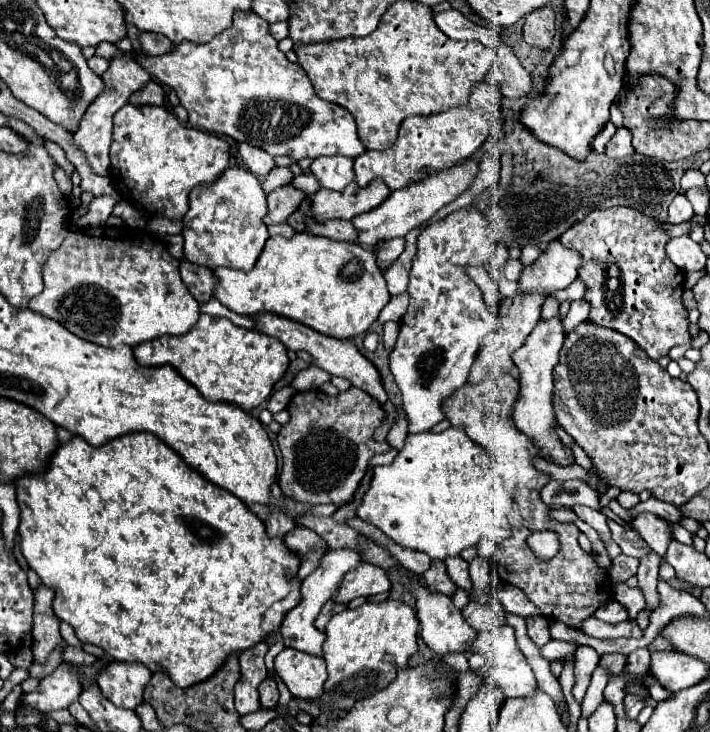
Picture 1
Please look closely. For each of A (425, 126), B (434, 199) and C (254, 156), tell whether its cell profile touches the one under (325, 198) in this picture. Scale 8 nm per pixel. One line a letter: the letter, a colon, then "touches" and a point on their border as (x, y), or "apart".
A: touches (372, 180)
B: touches (371, 209)
C: apart

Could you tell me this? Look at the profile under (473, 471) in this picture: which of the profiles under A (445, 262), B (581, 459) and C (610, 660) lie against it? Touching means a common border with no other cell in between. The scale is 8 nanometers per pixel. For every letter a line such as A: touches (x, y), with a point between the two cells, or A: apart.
A: touches (419, 432)
B: apart
C: apart

